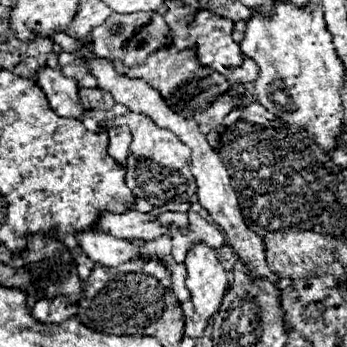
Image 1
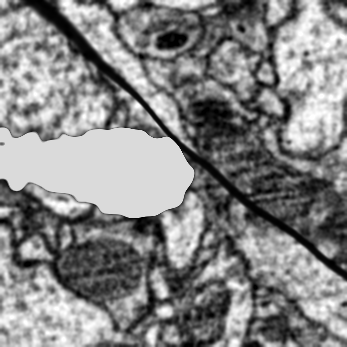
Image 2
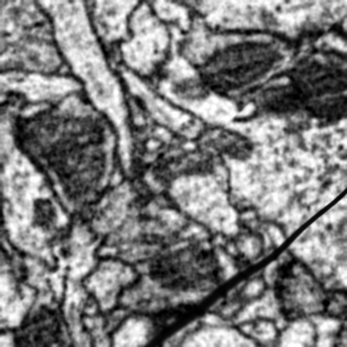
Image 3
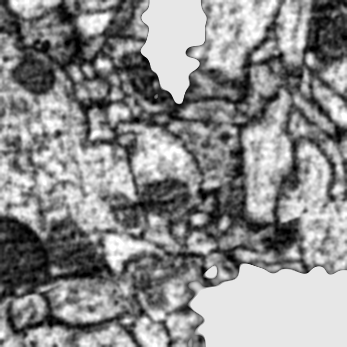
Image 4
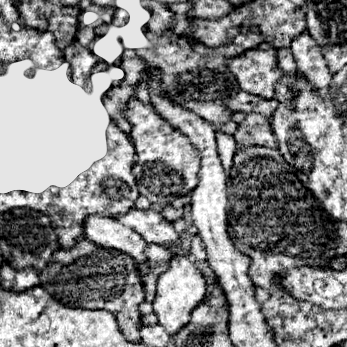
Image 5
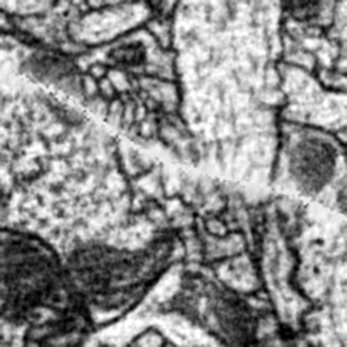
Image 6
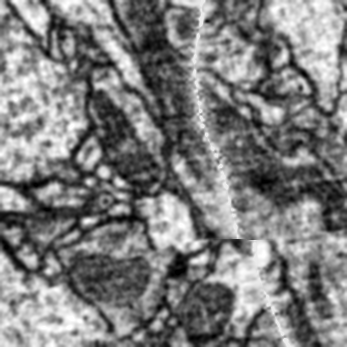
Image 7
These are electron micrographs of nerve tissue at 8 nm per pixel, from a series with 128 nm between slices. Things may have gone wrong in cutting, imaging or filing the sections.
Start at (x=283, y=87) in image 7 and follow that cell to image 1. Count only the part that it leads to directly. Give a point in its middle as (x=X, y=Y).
(x=246, y=75)

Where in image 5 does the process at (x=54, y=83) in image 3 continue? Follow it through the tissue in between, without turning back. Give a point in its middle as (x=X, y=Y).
(x=329, y=288)

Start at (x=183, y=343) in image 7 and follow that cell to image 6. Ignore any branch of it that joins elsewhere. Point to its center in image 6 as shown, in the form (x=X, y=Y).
(x=149, y=344)

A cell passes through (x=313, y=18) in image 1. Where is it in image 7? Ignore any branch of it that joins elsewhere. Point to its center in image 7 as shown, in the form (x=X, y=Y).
(x=312, y=18)

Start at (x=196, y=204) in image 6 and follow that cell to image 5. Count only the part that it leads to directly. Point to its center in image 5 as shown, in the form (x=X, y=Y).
(x=168, y=171)

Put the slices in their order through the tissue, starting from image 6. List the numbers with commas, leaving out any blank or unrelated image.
6, 4, 3, 5, 1, 2, 7

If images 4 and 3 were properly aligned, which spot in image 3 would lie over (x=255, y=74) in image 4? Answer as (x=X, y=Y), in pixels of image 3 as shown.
(x=107, y=292)

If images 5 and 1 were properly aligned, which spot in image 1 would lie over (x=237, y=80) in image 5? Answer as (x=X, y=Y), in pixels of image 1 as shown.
(x=216, y=76)

